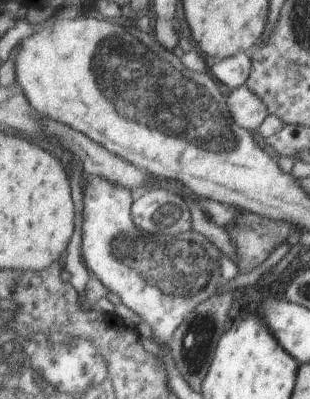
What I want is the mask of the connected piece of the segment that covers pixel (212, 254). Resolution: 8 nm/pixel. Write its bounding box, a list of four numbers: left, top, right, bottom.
[81,176,225,353]

